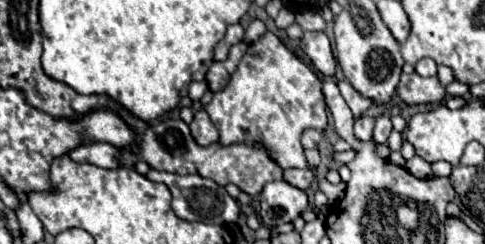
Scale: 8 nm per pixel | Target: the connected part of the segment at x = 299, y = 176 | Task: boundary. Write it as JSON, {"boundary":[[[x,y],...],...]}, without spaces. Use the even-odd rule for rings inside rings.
{"boundary":[[[290,168],[290,170],[284,170],[284,180],[300,190],[308,190],[310,184],[314,182],[314,172],[312,170],[296,170],[296,168]]]}

